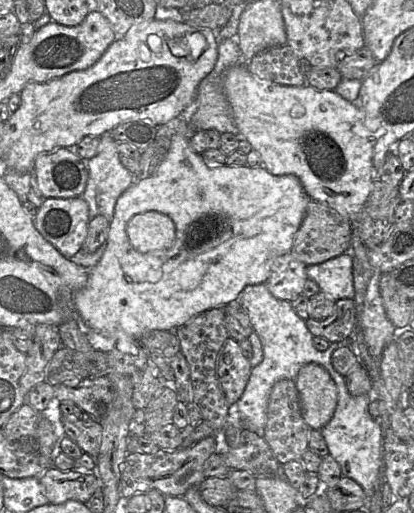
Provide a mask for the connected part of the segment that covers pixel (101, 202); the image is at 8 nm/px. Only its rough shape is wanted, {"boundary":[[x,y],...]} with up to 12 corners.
{"boundary":[[110,133],[86,161],[82,197],[90,219],[111,222],[118,198],[134,182]]}

